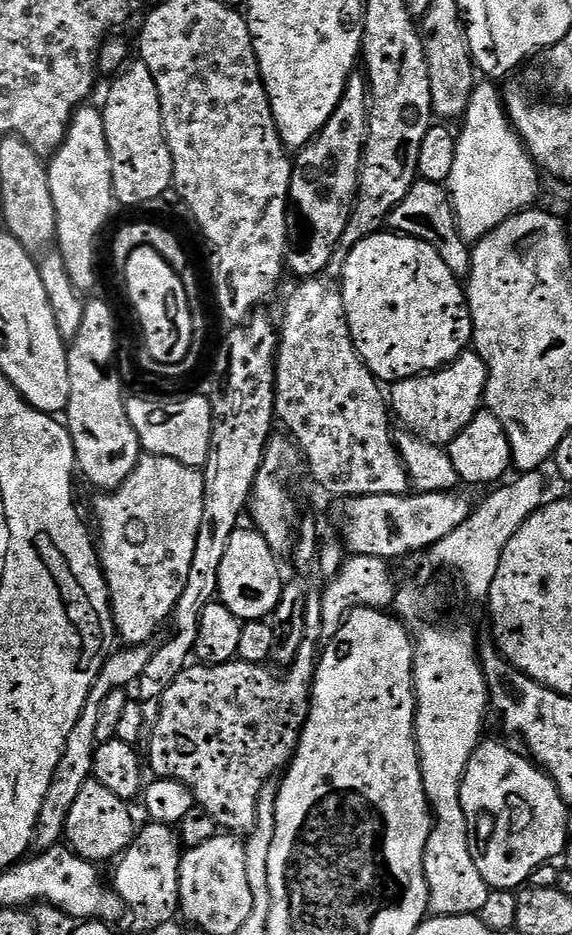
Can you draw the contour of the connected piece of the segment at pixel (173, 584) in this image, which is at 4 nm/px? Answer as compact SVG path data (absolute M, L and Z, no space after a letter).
M144 454L120 488L97 496L100 496L96 500L96 524L100 527L98 555L108 584L115 635L121 636L128 646L147 644L163 624L165 627L171 621L178 598L182 598L186 577L190 575L194 546L198 546L198 526L202 526L204 513L203 475L195 468L182 466L177 460Z

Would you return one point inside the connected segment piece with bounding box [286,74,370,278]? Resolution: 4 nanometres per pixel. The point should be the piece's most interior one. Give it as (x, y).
(326, 173)

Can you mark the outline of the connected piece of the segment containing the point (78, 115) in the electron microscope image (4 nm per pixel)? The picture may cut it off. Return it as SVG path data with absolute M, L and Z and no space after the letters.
M81 106L72 113L60 149L47 161L50 194L56 211L58 251L66 262L66 270L81 290L96 284L96 239L112 212L112 163L106 142L104 114L99 107Z

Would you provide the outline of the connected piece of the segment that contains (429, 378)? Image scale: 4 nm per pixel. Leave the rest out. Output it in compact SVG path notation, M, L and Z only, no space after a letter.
M466 350L453 364L436 372L395 381L391 388L390 408L395 419L400 419L412 435L447 446L481 411L488 390L488 367L474 350Z

